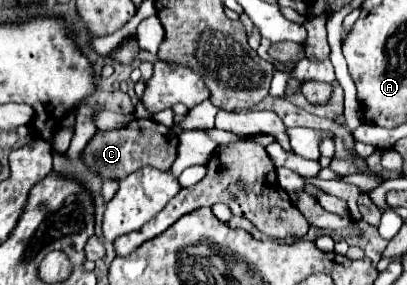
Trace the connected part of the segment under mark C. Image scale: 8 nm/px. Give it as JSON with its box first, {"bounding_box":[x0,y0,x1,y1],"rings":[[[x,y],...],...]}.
{"bounding_box":[82,119,178,181],"rings":[[[132,119],[122,129],[96,131],[96,135],[88,141],[88,145],[82,151],[82,161],[90,169],[94,169],[98,177],[120,181],[146,165],[156,167],[160,171],[168,171],[176,159],[176,147],[178,135],[170,127],[160,125],[154,119]]]}

